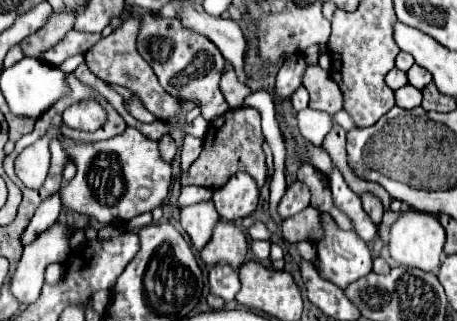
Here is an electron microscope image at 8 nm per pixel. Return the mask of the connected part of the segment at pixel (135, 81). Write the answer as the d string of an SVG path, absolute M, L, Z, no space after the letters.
M131 16L129 20L123 22L123 26L121 26L119 30L111 32L107 38L101 38L93 48L89 48L89 52L85 54L85 62L87 62L89 70L91 70L95 76L99 76L101 80L105 80L105 82L109 82L109 84L119 84L119 86L131 88L131 90L143 100L145 108L147 108L149 112L153 112L157 118L161 118L161 120L171 120L173 116L179 114L181 102L179 102L177 98L169 96L169 94L161 88L161 84L159 84L155 72L151 70L151 66L139 56L139 52L137 52L137 48L135 48L137 32L139 32L139 30L141 30L141 18Z

